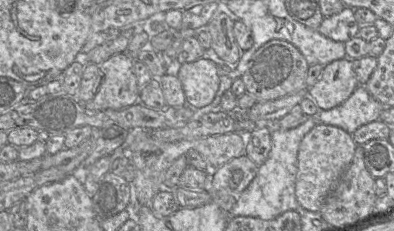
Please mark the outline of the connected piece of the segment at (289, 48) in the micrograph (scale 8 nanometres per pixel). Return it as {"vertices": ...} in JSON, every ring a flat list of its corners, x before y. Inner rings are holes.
{"vertices":[[273,39,257,50,249,61,242,80,246,91,258,102,276,100,307,87,306,77,309,66,305,57,293,44,282,39]]}

